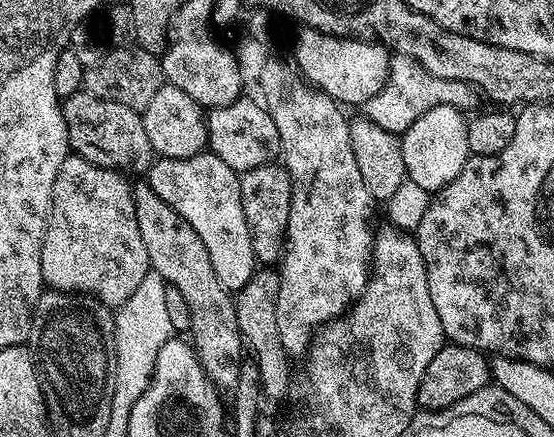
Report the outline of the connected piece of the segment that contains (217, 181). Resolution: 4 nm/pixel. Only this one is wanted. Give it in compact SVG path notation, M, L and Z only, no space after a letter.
M207 149L184 159L156 158L145 172L153 193L197 229L197 237L201 237L205 249L209 249L209 261L213 261L217 281L232 293L238 293L257 270L249 225L245 225L245 211L241 209L239 177L240 172L229 169L221 157Z

